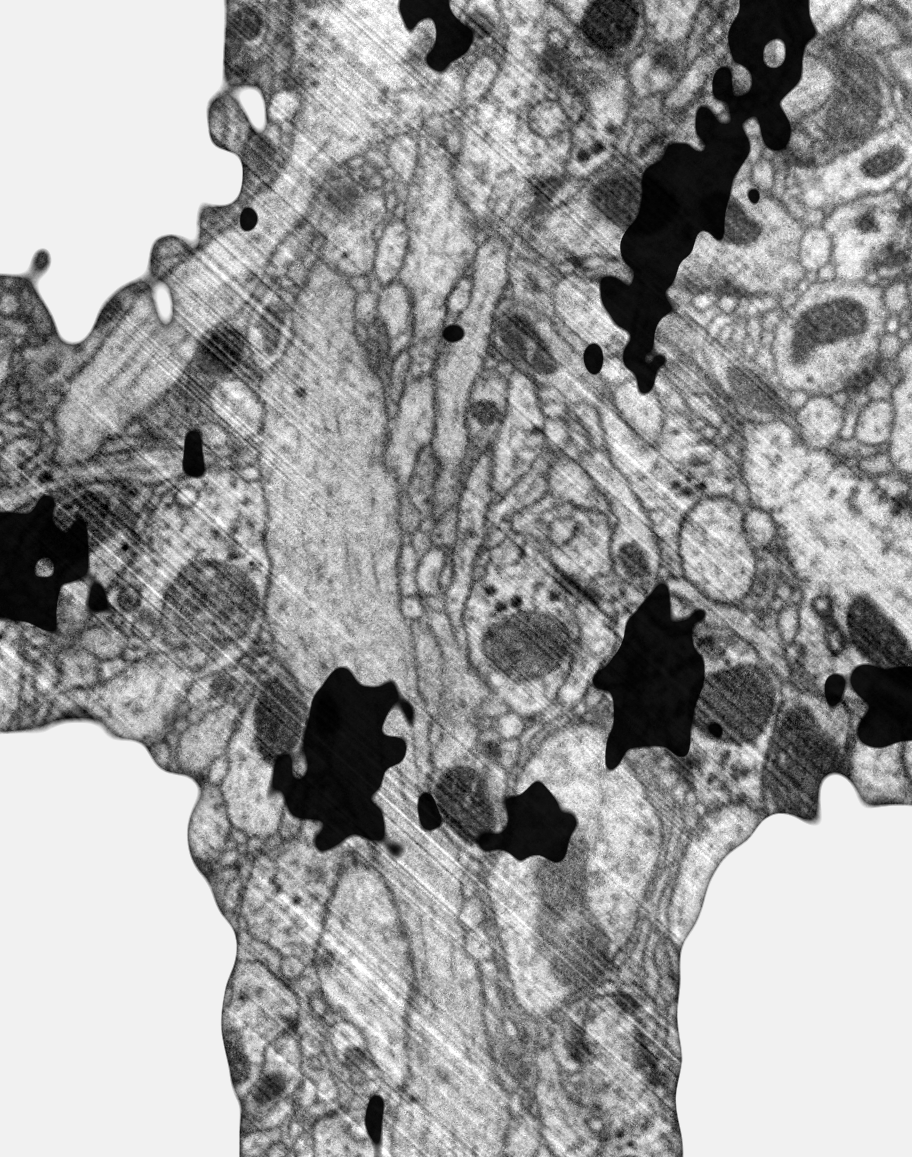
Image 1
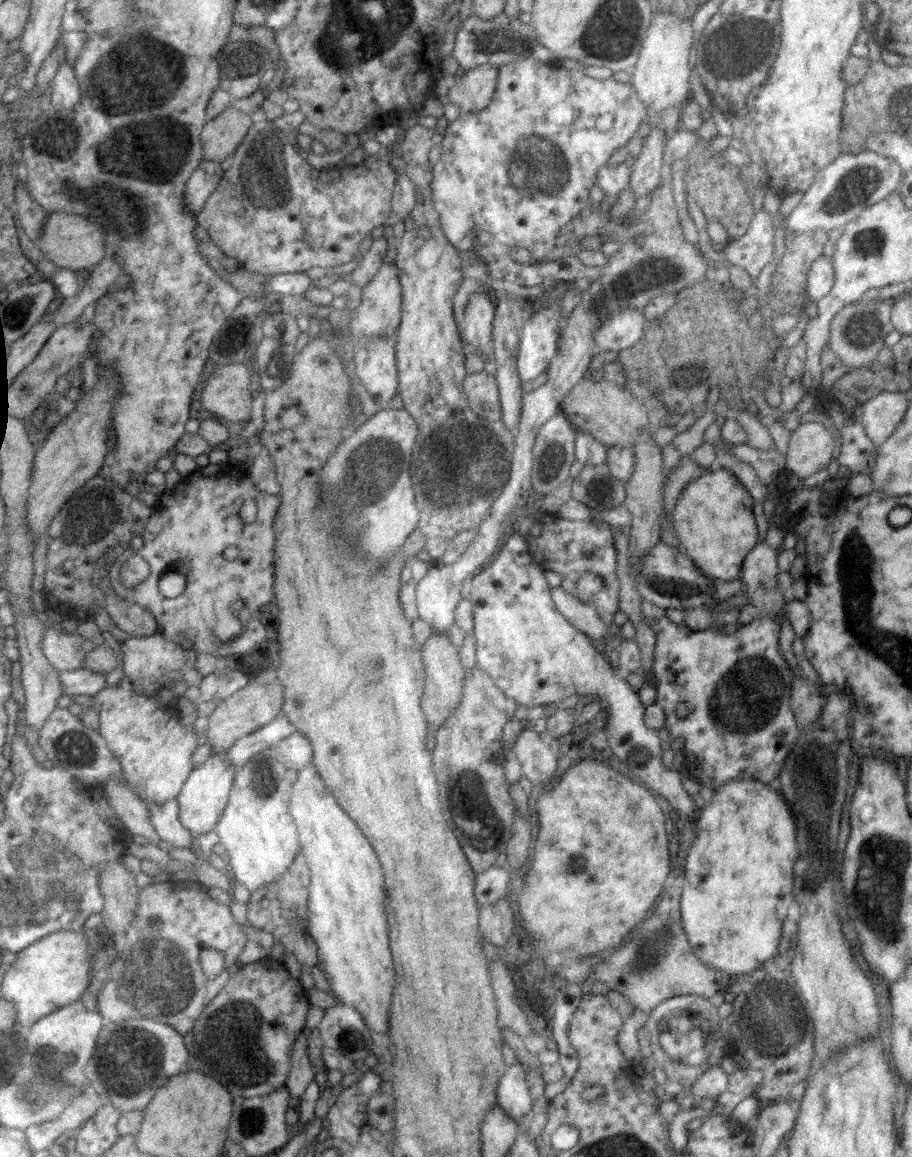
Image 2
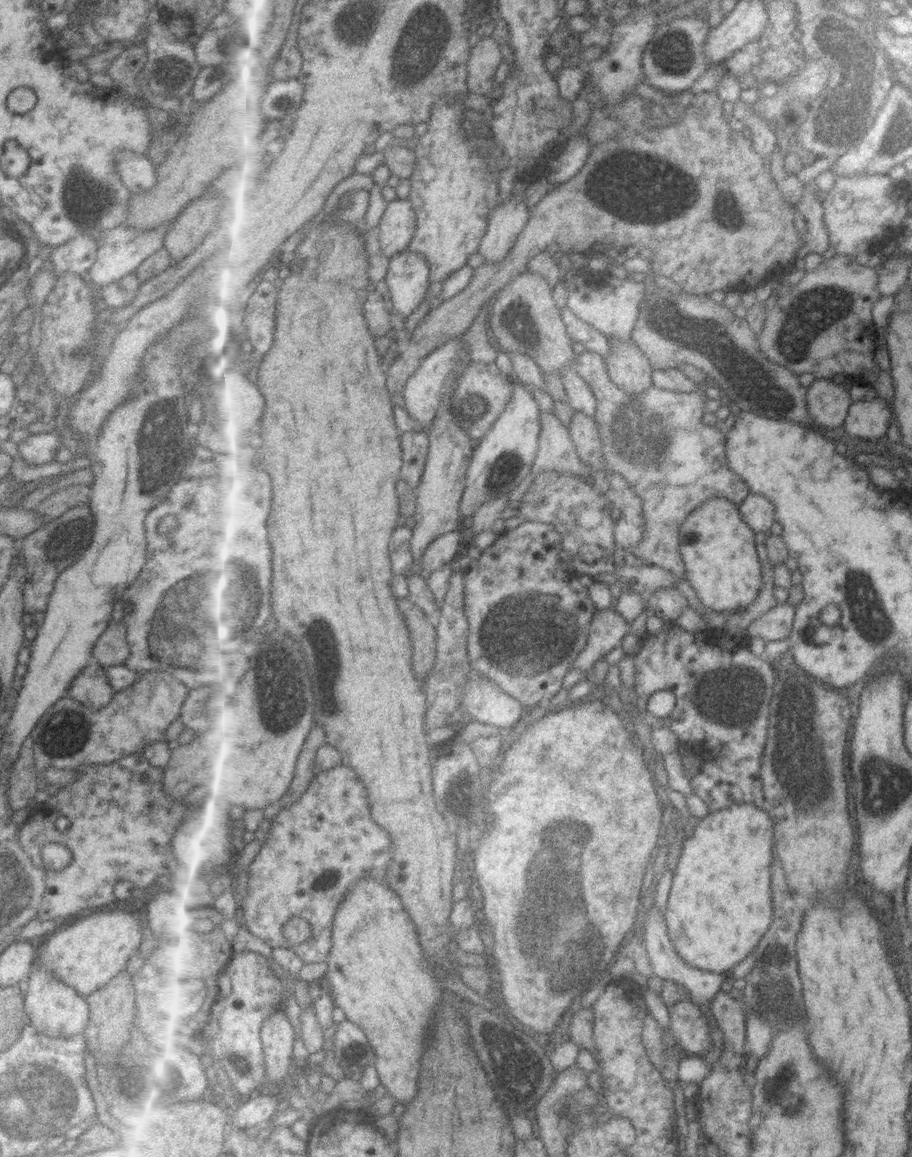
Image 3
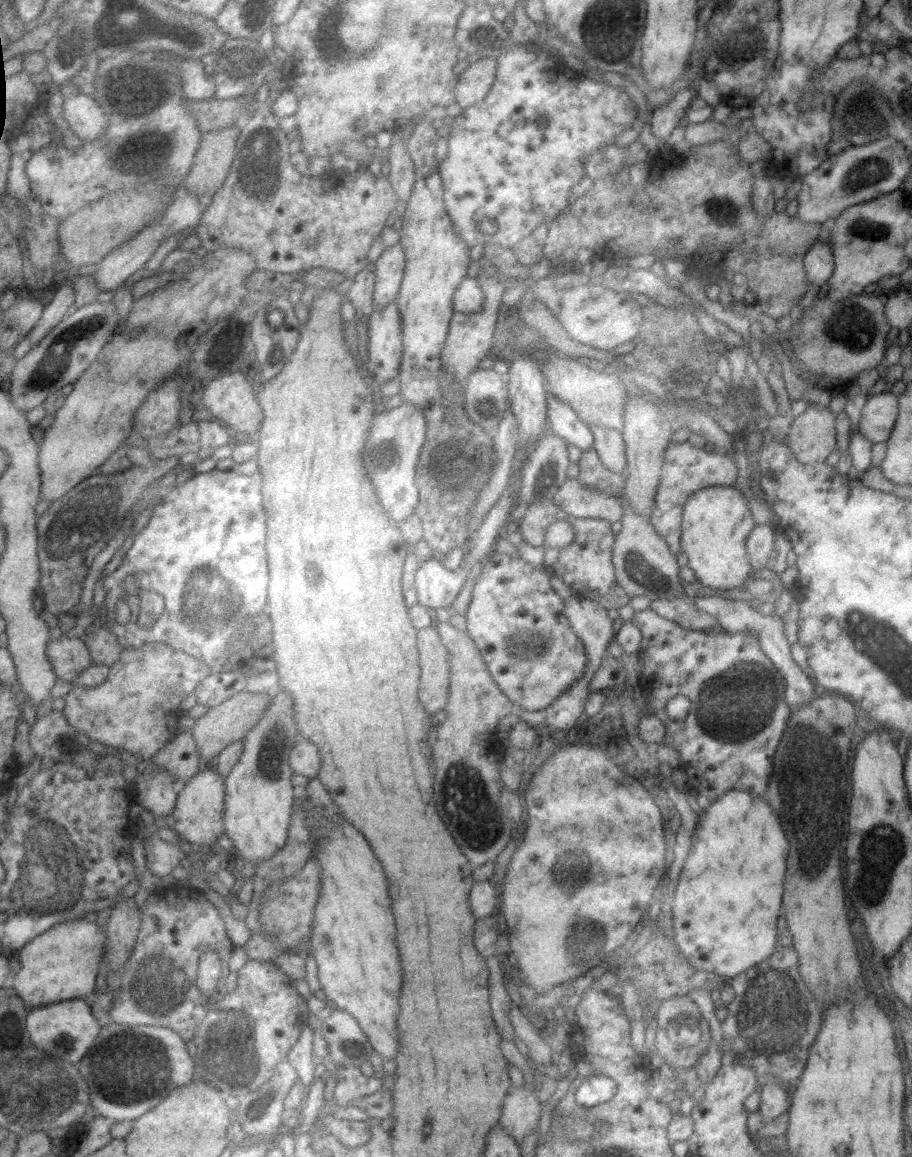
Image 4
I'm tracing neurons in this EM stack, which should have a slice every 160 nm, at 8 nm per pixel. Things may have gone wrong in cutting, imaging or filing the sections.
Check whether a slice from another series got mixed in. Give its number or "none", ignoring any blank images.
none

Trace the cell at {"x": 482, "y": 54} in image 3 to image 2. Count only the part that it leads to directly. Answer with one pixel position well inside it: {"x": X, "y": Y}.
{"x": 474, "y": 90}

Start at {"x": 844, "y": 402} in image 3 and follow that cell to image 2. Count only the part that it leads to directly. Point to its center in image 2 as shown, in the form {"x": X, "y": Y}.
{"x": 810, "y": 449}

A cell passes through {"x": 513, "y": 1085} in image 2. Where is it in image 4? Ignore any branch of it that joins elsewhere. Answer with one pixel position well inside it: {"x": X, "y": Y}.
{"x": 519, "y": 1117}

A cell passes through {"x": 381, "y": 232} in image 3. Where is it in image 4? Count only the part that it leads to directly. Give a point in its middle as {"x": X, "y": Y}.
{"x": 388, "y": 270}

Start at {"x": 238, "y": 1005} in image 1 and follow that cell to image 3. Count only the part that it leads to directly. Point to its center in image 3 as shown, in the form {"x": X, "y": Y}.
{"x": 256, "y": 991}

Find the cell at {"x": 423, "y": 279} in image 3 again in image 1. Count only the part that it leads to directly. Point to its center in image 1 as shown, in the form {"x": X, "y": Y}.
{"x": 395, "y": 301}

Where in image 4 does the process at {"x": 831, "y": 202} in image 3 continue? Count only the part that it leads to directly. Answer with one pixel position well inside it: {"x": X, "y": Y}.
{"x": 878, "y": 238}

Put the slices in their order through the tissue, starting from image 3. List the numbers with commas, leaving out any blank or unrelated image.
3, 1, 4, 2

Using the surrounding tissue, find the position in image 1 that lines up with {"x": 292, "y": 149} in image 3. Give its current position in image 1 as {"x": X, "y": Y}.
{"x": 291, "y": 159}

